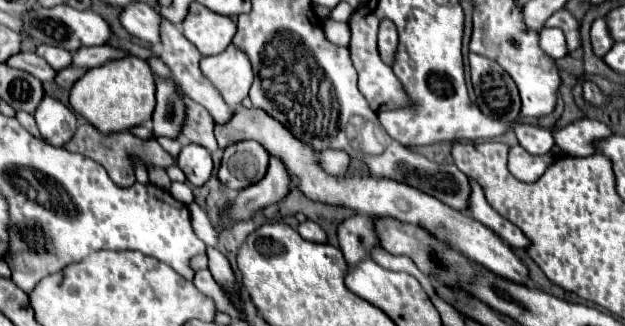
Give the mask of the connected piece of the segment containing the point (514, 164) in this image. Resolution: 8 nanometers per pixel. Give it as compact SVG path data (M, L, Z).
M517 144L509 150L509 172L521 182L535 182L537 178L541 178L543 170L547 170L561 156L565 154L557 146L543 156L531 156Z

